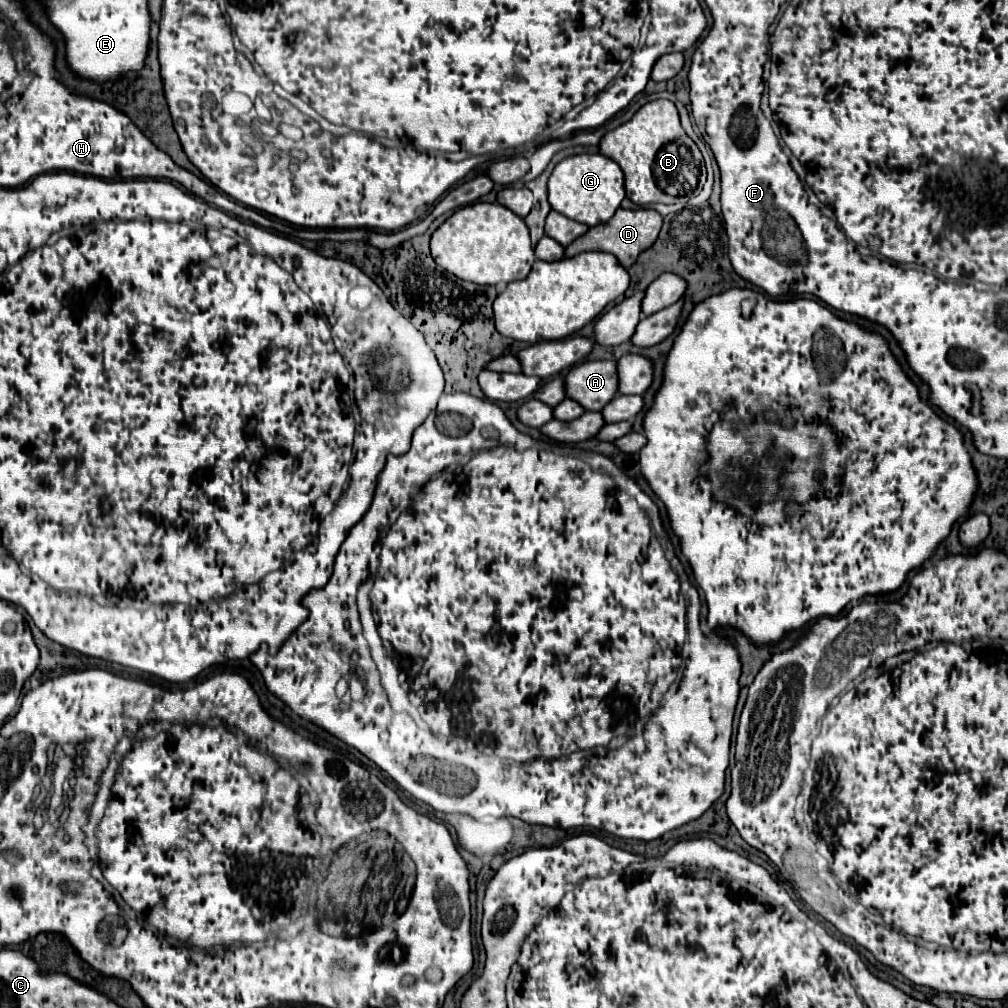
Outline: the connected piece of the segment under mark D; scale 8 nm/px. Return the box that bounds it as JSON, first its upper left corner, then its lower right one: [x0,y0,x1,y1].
[565,207,663,269]

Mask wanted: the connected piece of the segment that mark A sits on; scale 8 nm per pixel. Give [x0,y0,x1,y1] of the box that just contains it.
[565,361,619,411]

